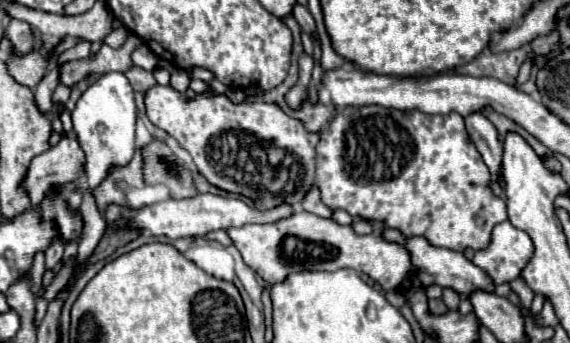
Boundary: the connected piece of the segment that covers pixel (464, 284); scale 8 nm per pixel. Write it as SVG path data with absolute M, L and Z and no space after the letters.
M393 228L381 230L381 238L387 240L387 242L395 242L409 252L411 264L413 264L413 274L417 274L417 278L421 282L421 288L427 288L431 284L437 284L441 288L453 288L461 296L461 300L467 300L471 296L471 292L477 292L477 290L483 290L483 292L493 292L495 290L495 284L493 284L491 276L487 272L483 272L479 266L475 266L471 260L467 260L463 256L463 252L455 252L455 250L449 250L449 248L437 248L437 246L429 244L423 236L407 238L399 230L393 230Z

